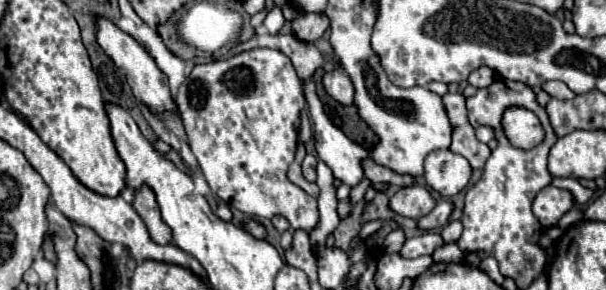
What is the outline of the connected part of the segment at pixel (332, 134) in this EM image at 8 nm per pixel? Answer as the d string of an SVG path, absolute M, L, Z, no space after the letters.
M305 81L303 91L305 91L307 103L309 103L309 113L311 113L313 123L315 123L313 139L315 139L315 147L317 147L317 155L319 155L319 159L327 163L327 167L333 171L333 177L335 177L335 179L339 179L341 183L345 183L345 185L349 185L349 187L355 187L355 185L363 179L363 167L361 167L361 161L367 159L369 153L367 153L361 145L353 143L341 129L337 129L337 127L329 121L329 117L327 117L325 111L323 111L323 105L321 105L319 97L315 95L315 85L313 85L313 81Z

